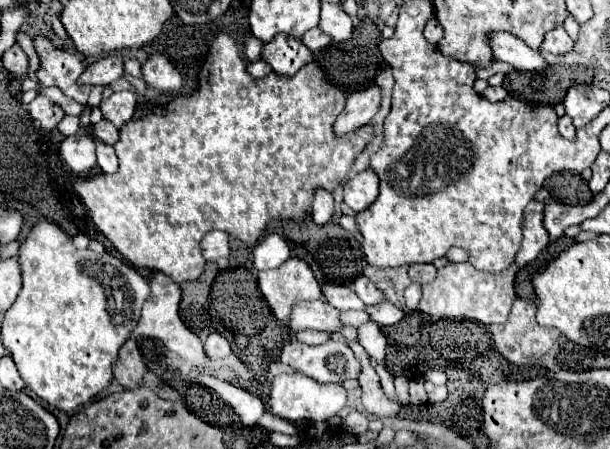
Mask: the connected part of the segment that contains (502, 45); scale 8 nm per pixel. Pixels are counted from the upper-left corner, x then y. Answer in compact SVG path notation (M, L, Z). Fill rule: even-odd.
M493 32L489 34L489 46L493 50L493 58L511 64L517 70L541 70L545 68L545 60L537 50L531 50L521 38L509 32Z

